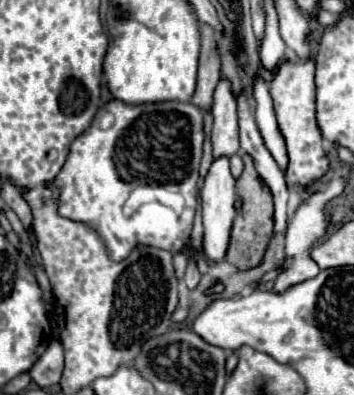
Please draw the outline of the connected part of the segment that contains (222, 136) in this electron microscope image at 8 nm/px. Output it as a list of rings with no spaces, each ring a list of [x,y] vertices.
[[[222,77],[214,89],[214,129],[212,129],[212,147],[214,157],[230,157],[238,153],[238,117],[236,117],[236,97],[232,93],[232,83]]]

